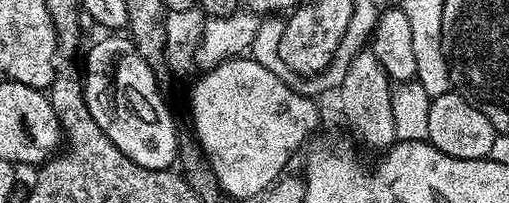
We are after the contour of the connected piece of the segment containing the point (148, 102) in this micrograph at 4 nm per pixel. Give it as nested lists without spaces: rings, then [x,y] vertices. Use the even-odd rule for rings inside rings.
[[[102,36],[98,43],[86,54],[86,66],[84,62],[84,81],[86,83],[85,100],[88,104],[88,112],[92,112],[92,120],[100,124],[100,128],[136,164],[140,164],[149,170],[168,170],[177,163],[180,158],[180,137],[178,138],[178,126],[174,123],[174,114],[166,107],[162,99],[160,84],[148,68],[148,64],[136,52],[134,43],[126,36]]]

